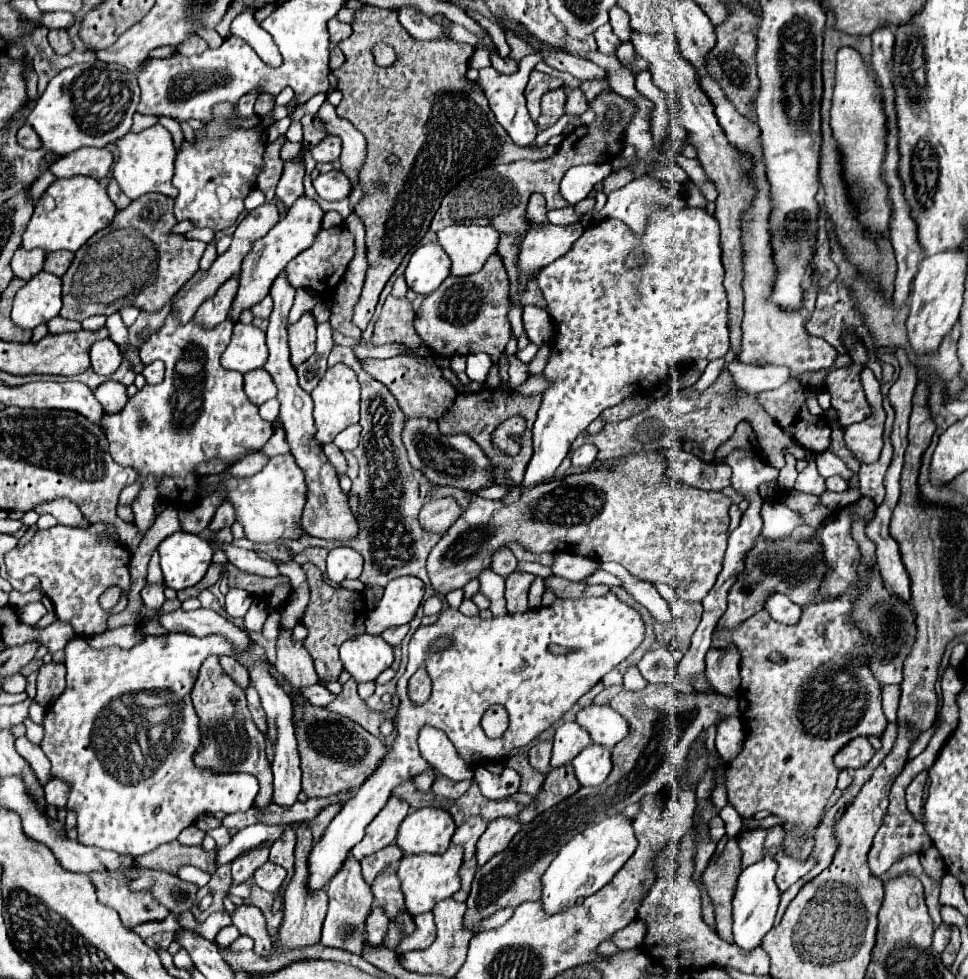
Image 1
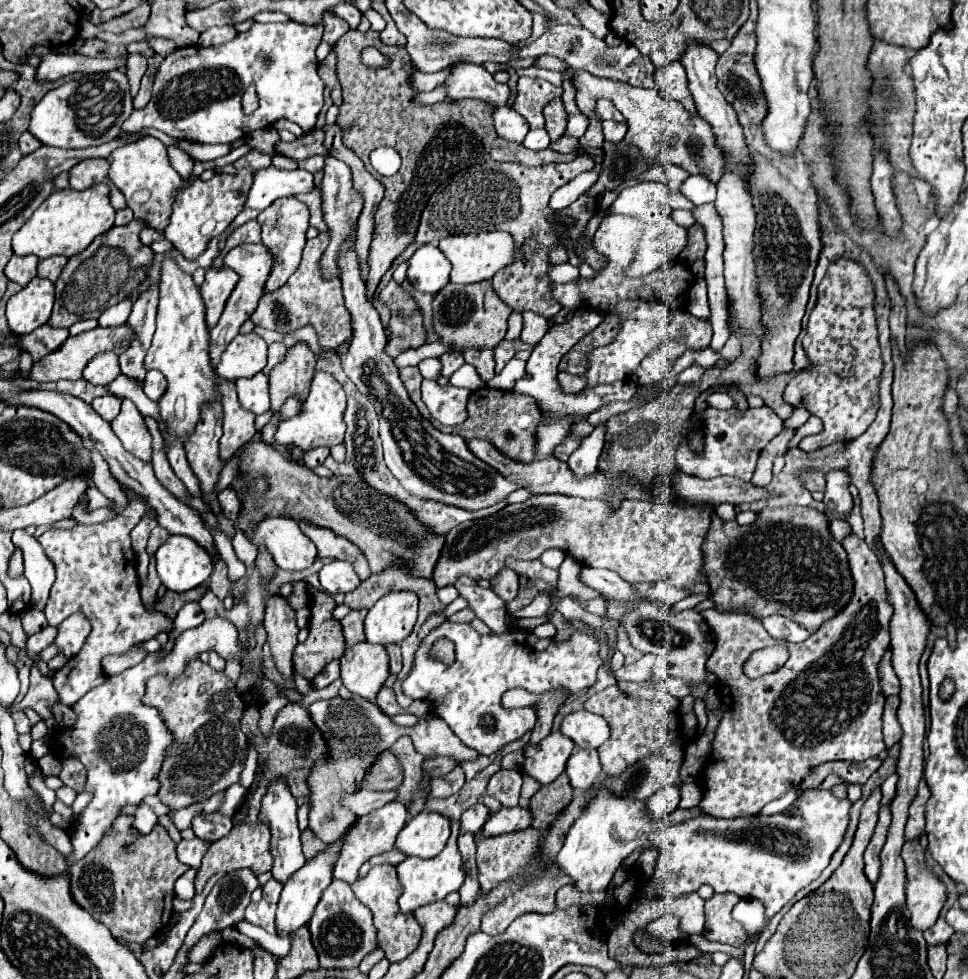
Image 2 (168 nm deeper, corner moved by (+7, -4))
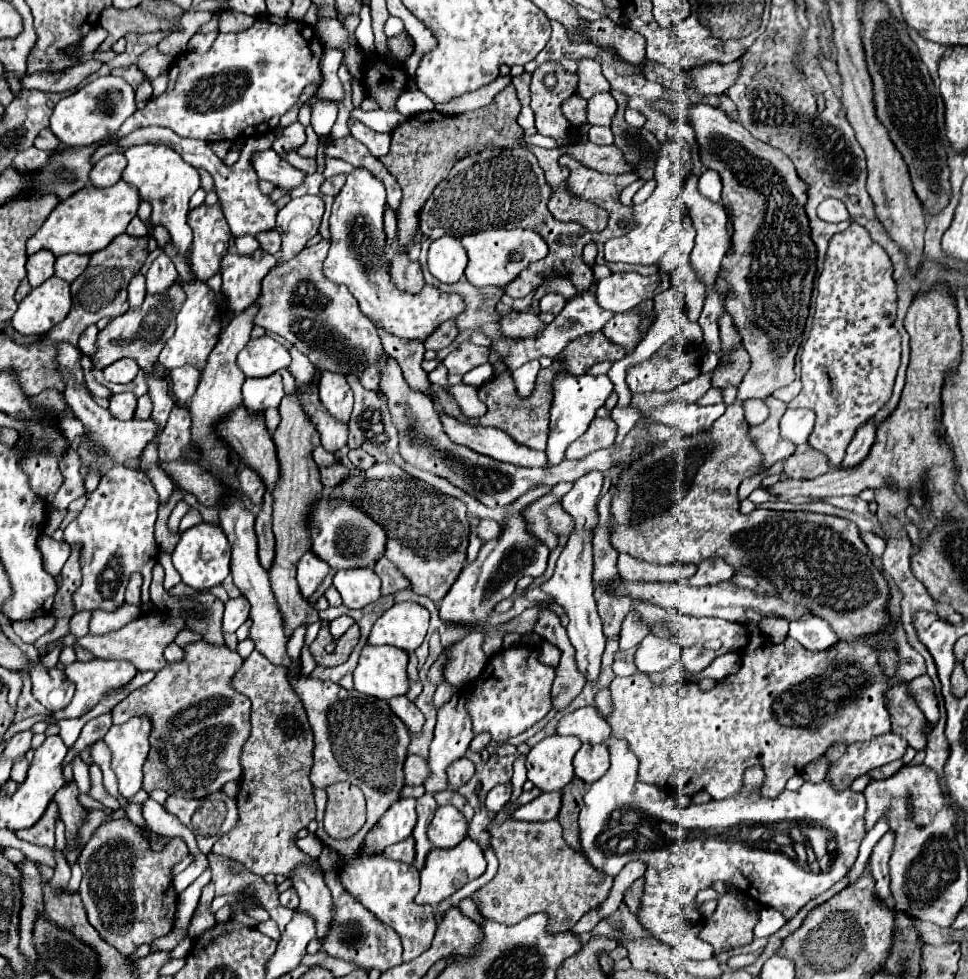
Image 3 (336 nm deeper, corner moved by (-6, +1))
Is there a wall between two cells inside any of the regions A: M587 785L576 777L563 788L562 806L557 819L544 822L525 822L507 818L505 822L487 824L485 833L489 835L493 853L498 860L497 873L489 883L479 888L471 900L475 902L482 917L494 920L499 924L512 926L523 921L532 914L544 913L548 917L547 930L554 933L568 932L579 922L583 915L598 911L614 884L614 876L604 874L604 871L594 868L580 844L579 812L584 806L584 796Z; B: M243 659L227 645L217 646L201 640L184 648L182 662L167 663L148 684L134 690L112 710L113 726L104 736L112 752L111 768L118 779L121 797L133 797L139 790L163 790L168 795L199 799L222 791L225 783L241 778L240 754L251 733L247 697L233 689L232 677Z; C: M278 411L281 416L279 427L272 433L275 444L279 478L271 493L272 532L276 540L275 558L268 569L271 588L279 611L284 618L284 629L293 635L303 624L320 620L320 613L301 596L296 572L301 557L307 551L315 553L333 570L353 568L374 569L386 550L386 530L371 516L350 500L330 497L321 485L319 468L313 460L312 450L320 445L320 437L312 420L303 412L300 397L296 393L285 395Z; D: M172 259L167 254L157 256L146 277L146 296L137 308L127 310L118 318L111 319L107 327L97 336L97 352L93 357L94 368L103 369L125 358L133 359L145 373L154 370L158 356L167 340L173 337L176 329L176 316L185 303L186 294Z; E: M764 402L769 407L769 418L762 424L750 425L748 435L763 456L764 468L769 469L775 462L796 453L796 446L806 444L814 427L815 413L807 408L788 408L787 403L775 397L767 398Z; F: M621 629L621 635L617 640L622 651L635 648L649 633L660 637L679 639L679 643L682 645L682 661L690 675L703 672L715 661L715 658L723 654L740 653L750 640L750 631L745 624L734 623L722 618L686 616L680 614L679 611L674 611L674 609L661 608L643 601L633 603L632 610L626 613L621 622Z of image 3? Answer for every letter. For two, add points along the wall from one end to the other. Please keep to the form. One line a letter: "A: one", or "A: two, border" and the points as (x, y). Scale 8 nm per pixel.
A: two, border (556, 820), (560, 824), (562, 838), (575, 850), (583, 854)
B: two, border (113, 725), (140, 715), (146, 716), (151, 724), (149, 749), (141, 767), (142, 788)
C: two, border (325, 492), (311, 505), (305, 517), (305, 528), (308, 534), (310, 550)
D: two, border (178, 279), (163, 292), (146, 293)
E: two, border (788, 408), (779, 420), (779, 432), (783, 437), (796, 445)
F: two, border (633, 607), (649, 626), (650, 632)

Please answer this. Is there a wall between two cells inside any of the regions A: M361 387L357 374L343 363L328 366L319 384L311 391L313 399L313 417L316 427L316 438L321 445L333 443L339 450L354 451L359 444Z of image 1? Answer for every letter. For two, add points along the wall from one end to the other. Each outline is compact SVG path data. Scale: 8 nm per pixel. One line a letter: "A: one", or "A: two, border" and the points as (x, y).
A: two, border (357, 422), (343, 428), (334, 437), (332, 442)

